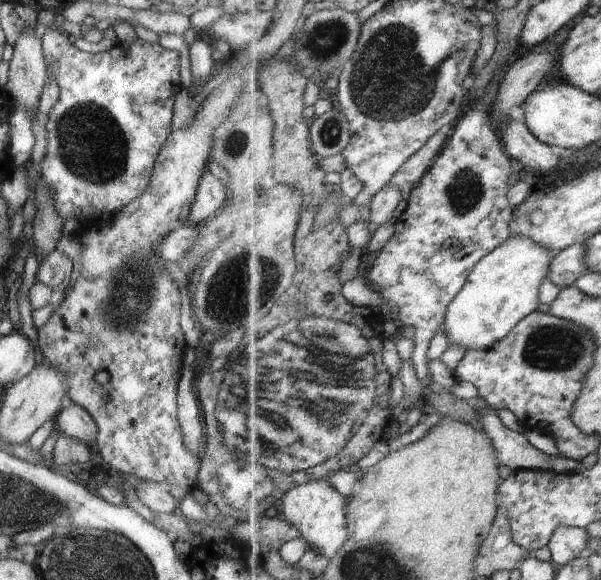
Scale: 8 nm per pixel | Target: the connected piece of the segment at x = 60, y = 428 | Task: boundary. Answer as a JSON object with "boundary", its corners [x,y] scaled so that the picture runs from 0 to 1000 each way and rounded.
{"boundary":[[[113,693],[110,700],[101,700],[92,717],[90,731],[93,747],[105,747],[143,767],[160,757],[163,741],[158,726],[130,697]]]}

